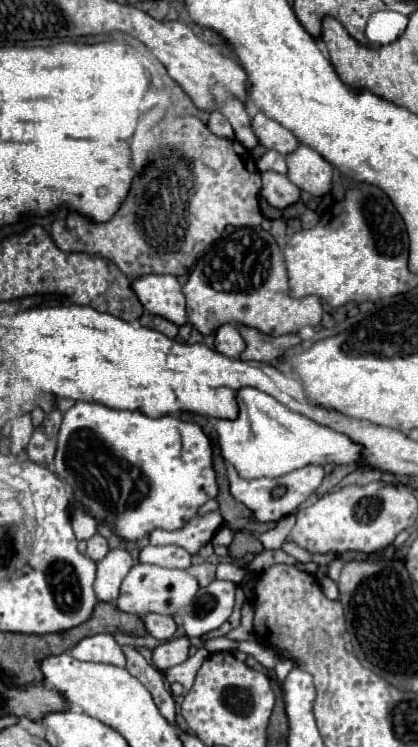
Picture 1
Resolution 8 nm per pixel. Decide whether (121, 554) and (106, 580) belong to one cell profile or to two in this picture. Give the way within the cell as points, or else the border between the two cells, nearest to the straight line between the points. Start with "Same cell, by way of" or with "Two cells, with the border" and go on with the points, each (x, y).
Same cell, by way of (109, 567)

